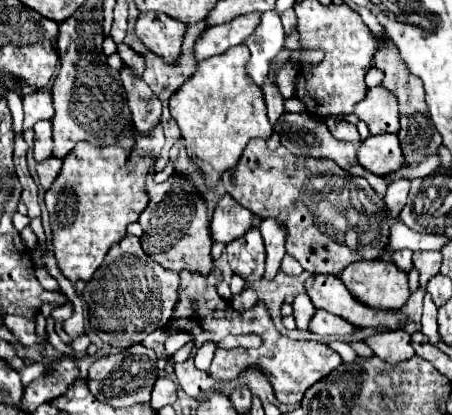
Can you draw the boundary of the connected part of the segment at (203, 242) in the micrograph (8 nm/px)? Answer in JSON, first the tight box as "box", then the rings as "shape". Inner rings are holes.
{"box":[138,172,214,274],"shape":[[[174,172],[162,184],[156,184],[154,176],[146,178],[148,208],[138,218],[144,230],[140,242],[142,242],[144,252],[150,254],[164,268],[172,268],[176,272],[196,270],[200,274],[208,274],[214,266],[214,260],[210,256],[212,238],[208,230],[208,204],[200,194],[184,192],[186,182],[188,182],[188,176],[178,174],[178,172]],[[190,196],[196,200],[186,200]]]}

